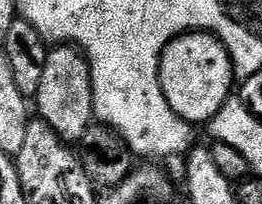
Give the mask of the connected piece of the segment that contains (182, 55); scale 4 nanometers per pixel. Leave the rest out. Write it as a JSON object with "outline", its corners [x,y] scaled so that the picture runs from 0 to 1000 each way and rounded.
{"outline":[[[718,157],[676,181],[641,216],[622,279],[607,294],[607,422],[622,436],[622,485],[634,525],[653,529],[698,588],[729,608],[775,608],[817,593],[821,564],[866,505],[889,451],[889,338],[882,270],[832,176],[809,176],[798,157]]]}

